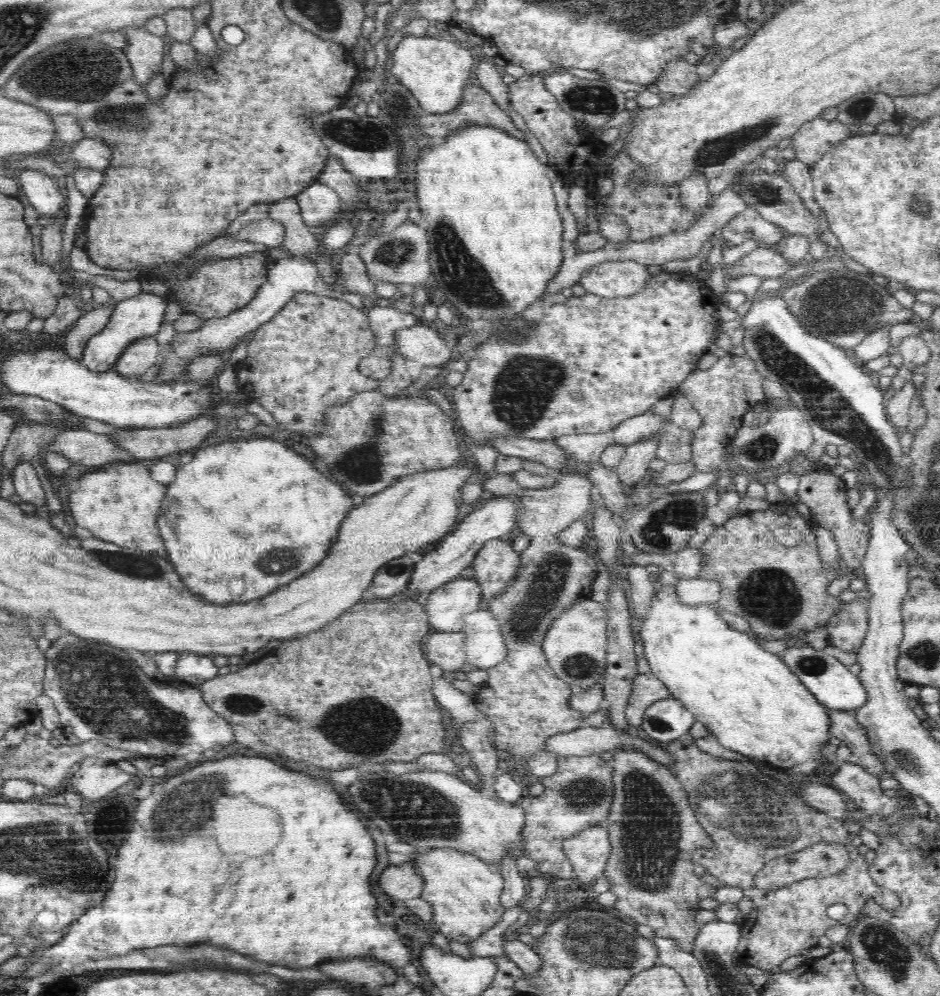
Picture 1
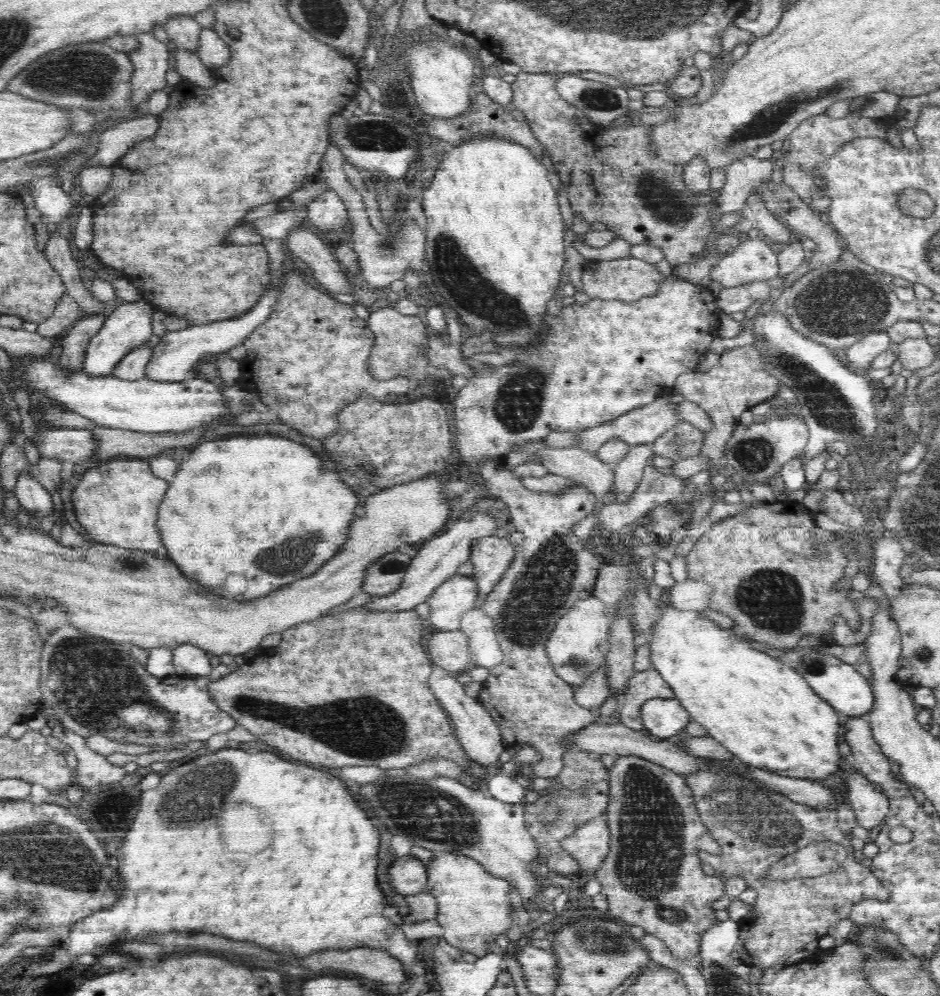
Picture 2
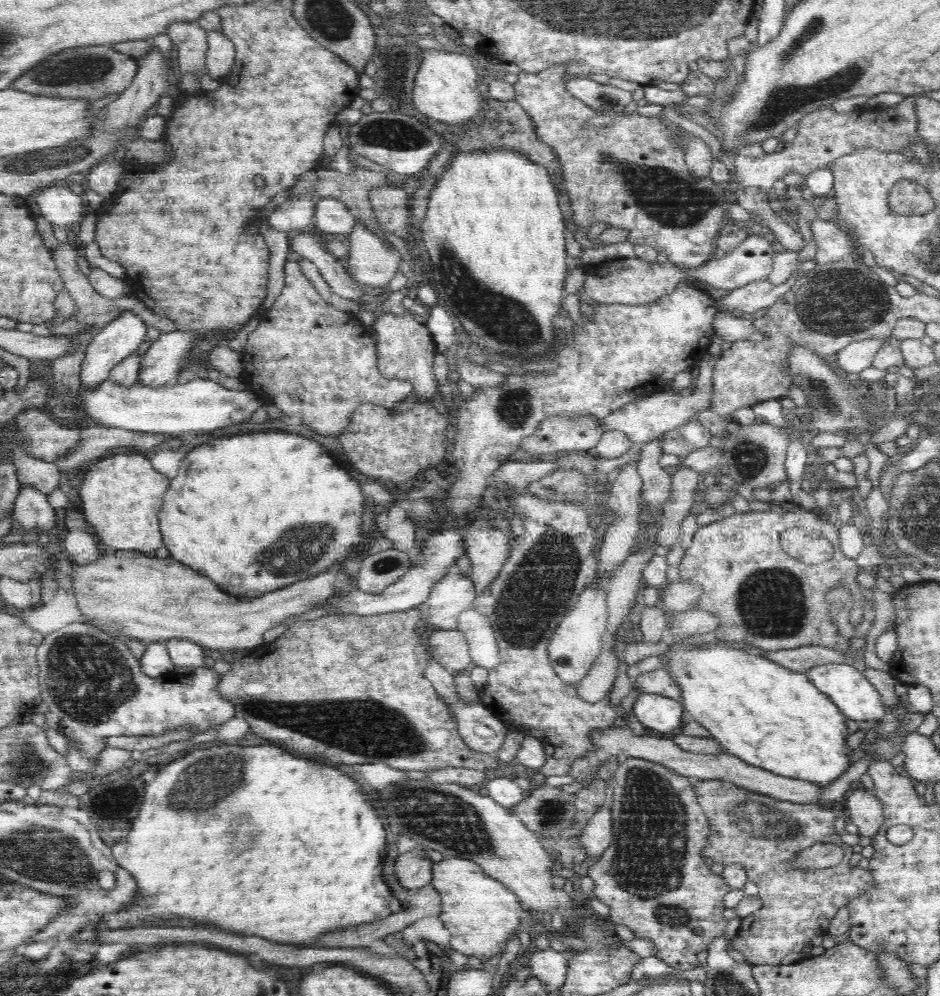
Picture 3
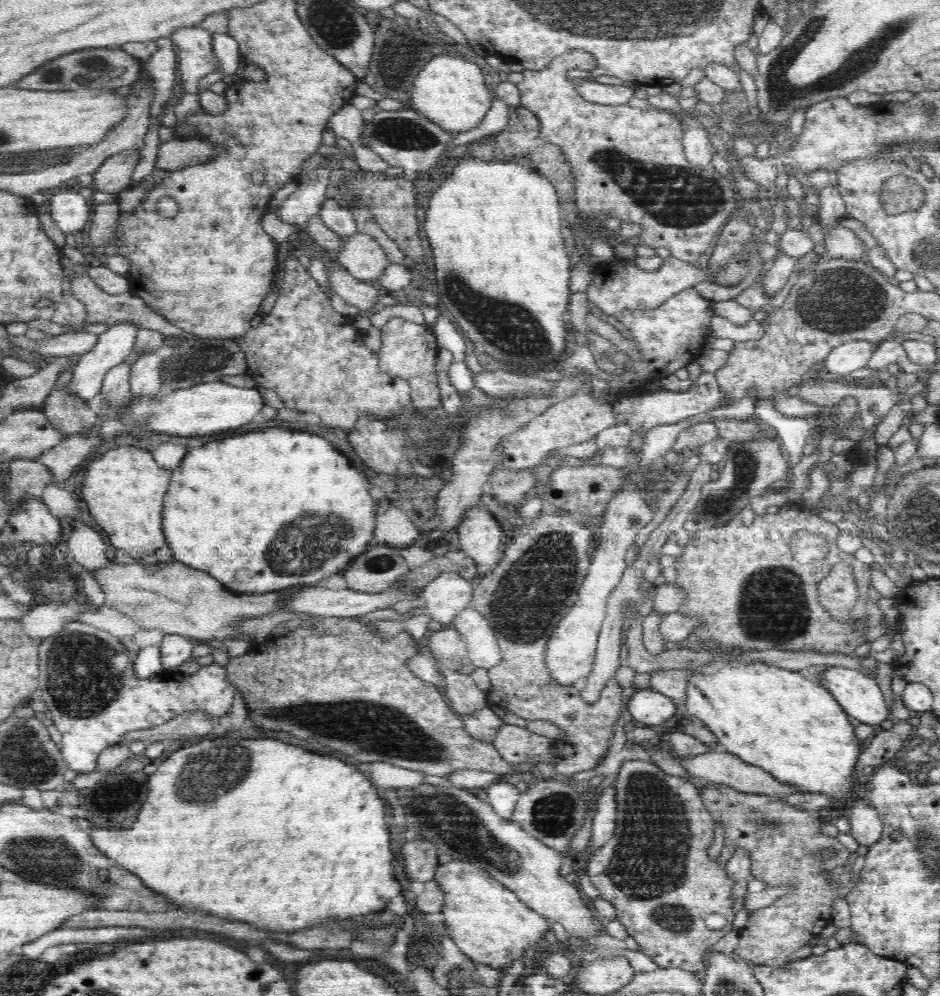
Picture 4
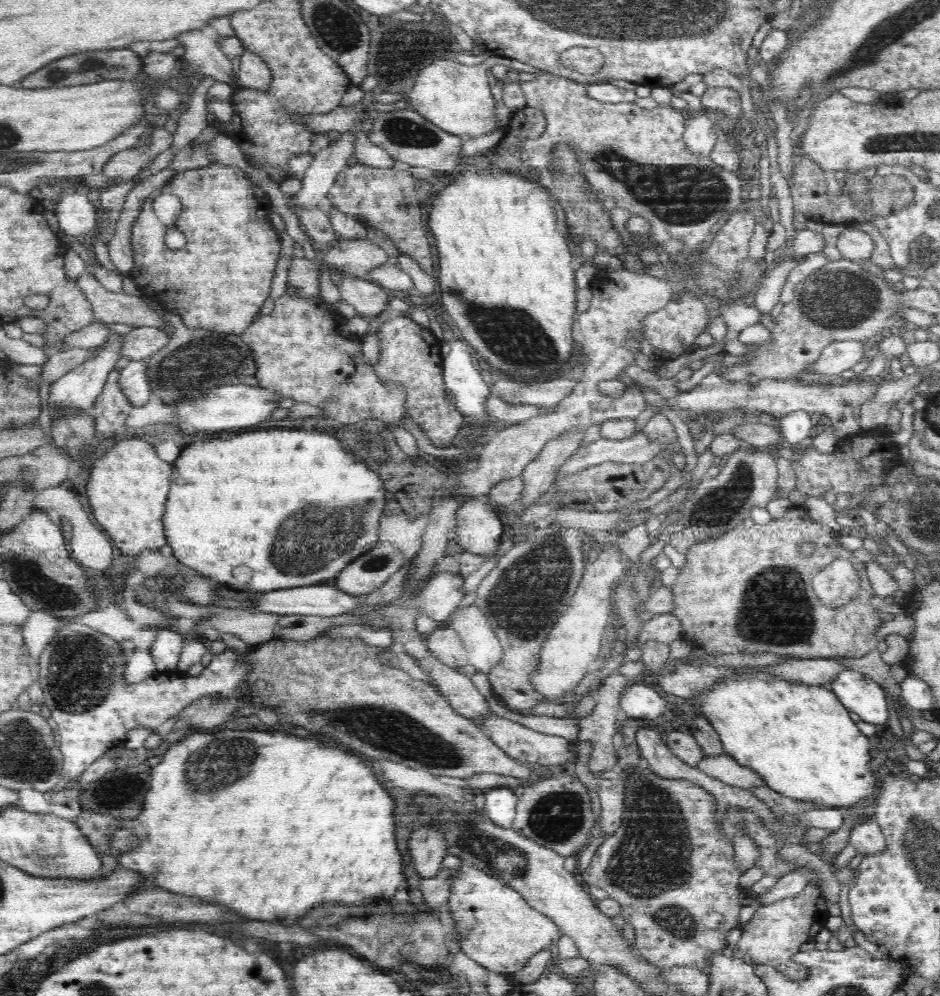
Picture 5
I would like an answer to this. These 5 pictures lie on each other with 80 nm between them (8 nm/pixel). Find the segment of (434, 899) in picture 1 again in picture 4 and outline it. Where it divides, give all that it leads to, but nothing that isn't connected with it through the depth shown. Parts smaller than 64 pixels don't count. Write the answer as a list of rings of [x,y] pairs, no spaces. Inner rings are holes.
[[[453,860],[438,865],[433,879],[444,893],[441,912],[452,940],[476,963],[492,968],[508,966],[512,960],[524,956],[528,944],[536,944],[542,940],[542,934],[550,930],[552,923],[548,924],[544,916],[526,906],[514,891],[475,864]]]

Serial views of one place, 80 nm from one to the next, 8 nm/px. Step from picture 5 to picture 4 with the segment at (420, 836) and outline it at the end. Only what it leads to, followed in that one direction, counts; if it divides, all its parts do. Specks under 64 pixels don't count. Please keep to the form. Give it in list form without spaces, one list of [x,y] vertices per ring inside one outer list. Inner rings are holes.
[[[418,838],[403,844],[401,852],[404,872],[411,881],[425,883],[434,878],[436,867],[440,865],[437,859],[440,852],[435,844]]]

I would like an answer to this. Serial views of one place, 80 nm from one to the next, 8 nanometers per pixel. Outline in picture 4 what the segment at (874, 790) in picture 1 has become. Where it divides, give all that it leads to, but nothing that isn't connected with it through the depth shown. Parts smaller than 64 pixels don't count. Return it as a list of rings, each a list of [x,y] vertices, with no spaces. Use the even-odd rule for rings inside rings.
[[[858,798],[845,810],[851,822],[851,835],[860,846],[874,846],[882,838],[883,824],[874,805]]]

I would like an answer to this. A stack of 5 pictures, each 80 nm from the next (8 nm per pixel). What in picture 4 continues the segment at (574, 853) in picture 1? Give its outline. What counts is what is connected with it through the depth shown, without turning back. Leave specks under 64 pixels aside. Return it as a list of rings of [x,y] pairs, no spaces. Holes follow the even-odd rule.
[[[606,787],[602,794],[599,794],[597,810],[592,815],[592,834],[590,845],[594,848],[602,847],[612,838],[616,828],[617,804],[615,799],[615,788]]]

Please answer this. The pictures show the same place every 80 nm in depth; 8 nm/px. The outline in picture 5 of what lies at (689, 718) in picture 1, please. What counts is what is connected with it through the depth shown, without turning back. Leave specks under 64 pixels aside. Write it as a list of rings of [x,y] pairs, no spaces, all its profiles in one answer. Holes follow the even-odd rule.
[[[641,680],[632,681],[619,700],[621,715],[628,718],[658,720],[668,708],[668,700]]]

